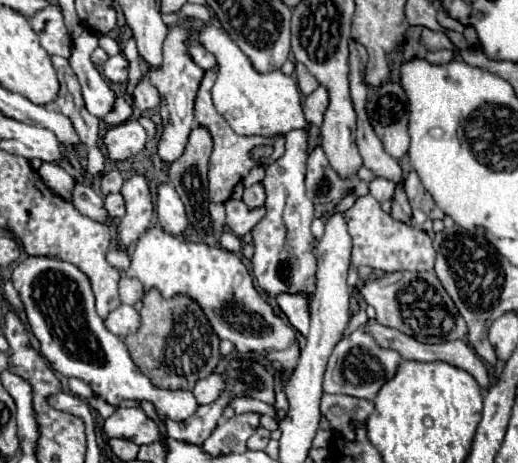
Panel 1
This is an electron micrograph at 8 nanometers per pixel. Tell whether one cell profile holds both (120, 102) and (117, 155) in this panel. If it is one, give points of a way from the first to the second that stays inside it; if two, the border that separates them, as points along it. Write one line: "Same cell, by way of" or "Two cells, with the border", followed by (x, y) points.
Two cells, with the border (109, 126), (117, 126), (117, 124), (122, 124), (123, 122), (126, 122), (127, 120), (129, 120), (129, 118), (132, 118), (135, 115)

